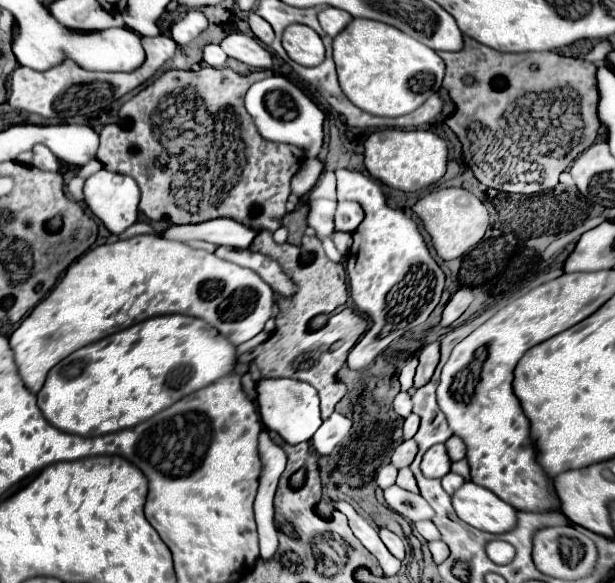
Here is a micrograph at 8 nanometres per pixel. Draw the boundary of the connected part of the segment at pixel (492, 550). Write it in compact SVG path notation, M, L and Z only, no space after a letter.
M493 540L487 544L487 556L495 562L495 564L509 564L515 558L515 548L507 542L501 540Z

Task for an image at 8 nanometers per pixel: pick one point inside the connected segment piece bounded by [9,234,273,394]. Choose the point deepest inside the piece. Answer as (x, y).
(111, 287)

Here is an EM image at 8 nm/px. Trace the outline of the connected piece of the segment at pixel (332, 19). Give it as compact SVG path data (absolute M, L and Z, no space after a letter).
M327 6L319 12L319 24L329 36L337 36L351 20L353 20L353 16L349 12L337 10L333 6Z

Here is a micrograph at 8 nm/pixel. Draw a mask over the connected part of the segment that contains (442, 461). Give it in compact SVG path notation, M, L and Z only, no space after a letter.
M435 444L431 446L423 460L421 460L421 472L427 478L443 478L451 468L451 460L445 452L445 444Z

